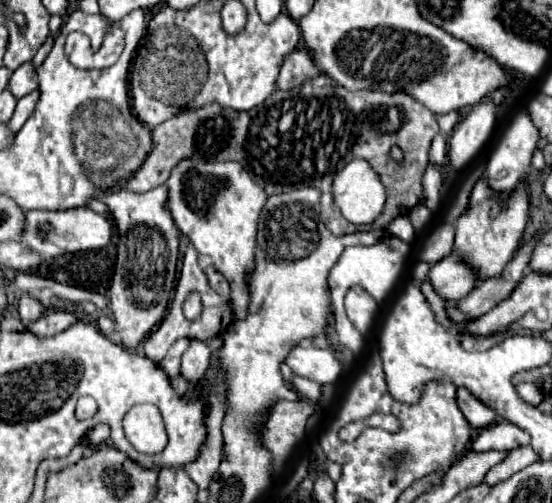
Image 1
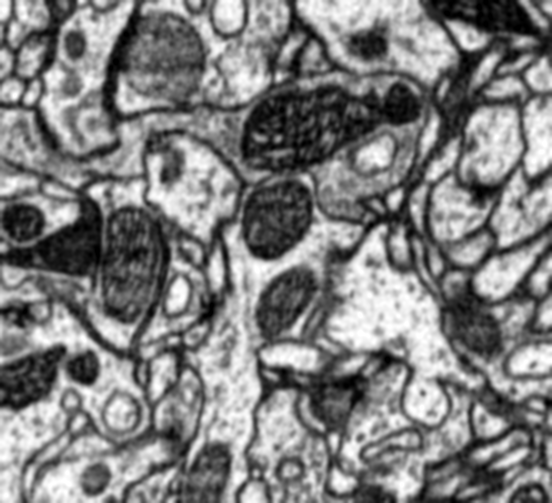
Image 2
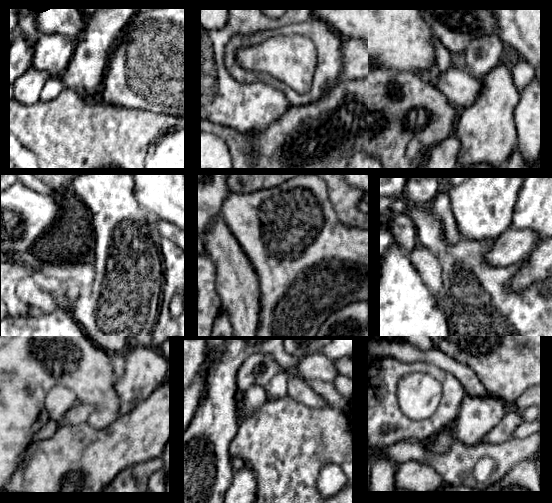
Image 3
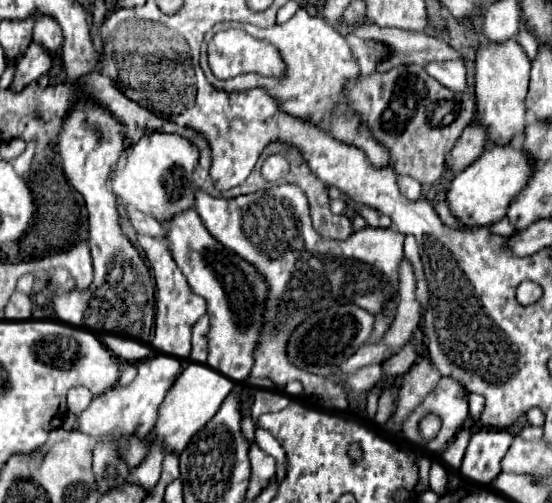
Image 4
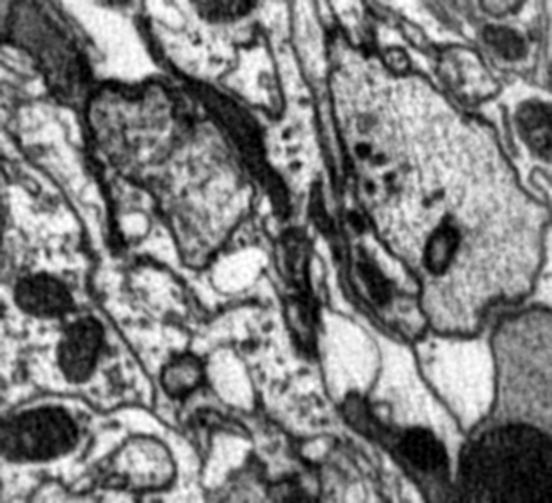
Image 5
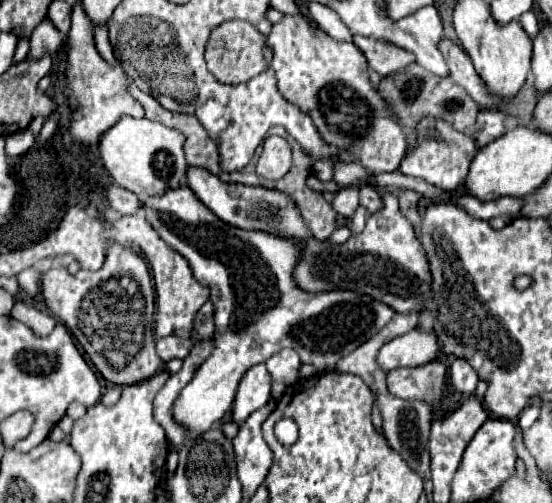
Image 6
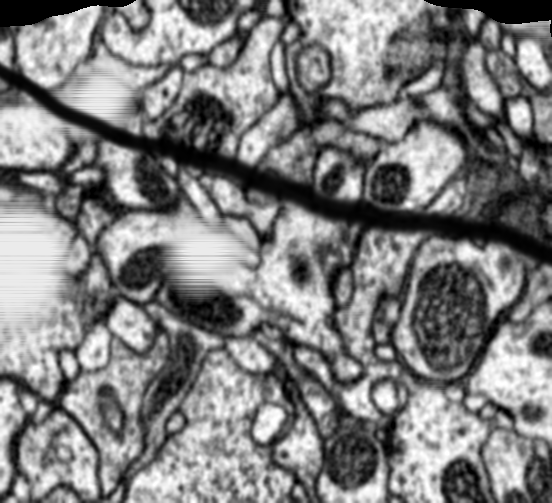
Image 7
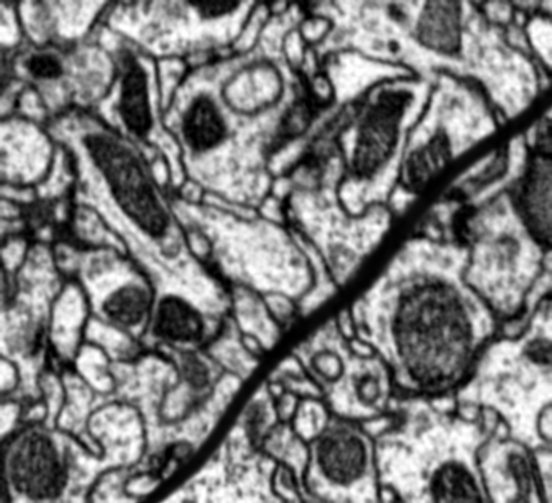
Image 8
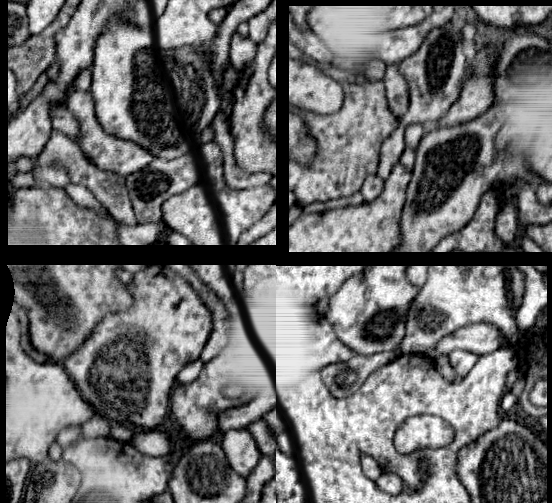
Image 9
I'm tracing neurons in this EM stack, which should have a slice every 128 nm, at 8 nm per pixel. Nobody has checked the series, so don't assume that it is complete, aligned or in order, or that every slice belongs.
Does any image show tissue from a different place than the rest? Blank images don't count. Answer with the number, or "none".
5

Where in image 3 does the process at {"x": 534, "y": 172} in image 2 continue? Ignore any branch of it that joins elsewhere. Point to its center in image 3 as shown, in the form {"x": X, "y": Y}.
{"x": 534, "y": 115}

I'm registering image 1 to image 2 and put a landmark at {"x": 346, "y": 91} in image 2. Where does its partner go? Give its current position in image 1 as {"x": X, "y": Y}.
{"x": 358, "y": 99}

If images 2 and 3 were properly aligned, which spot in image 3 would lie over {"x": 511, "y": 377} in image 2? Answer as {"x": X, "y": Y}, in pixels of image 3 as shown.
{"x": 499, "y": 364}

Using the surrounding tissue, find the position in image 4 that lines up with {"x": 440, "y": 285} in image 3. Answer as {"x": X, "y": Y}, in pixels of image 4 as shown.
{"x": 426, "y": 285}

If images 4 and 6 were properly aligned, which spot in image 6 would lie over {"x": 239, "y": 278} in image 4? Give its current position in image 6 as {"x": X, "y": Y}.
{"x": 243, "y": 265}

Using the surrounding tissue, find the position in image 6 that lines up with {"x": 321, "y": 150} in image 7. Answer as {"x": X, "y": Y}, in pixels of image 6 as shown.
{"x": 221, "y": 125}

